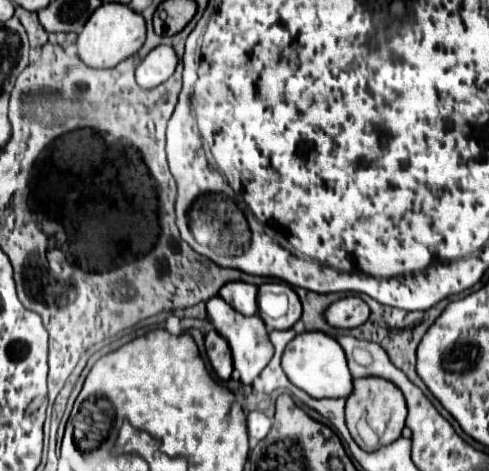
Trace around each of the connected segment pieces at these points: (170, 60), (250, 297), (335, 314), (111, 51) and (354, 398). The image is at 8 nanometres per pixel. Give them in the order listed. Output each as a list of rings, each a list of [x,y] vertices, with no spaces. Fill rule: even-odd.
[[[157,46],[147,54],[147,58],[137,66],[135,76],[139,86],[153,88],[169,80],[177,66],[177,54],[171,46]]]
[[[241,280],[227,282],[219,290],[219,296],[245,316],[251,316],[257,312],[257,286],[255,284],[247,284]]]
[[[347,296],[331,304],[327,310],[327,322],[335,328],[355,328],[361,326],[369,318],[371,310],[369,306],[357,298],[357,296]]]
[[[107,2],[93,12],[83,32],[79,34],[77,38],[79,58],[91,68],[113,68],[121,60],[137,54],[145,42],[145,36],[147,36],[147,24],[139,12],[133,12],[127,4]]]
[[[363,376],[363,378],[353,378],[353,392],[351,396],[347,396],[347,404],[345,404],[345,418],[347,418],[347,428],[353,436],[353,440],[363,448],[363,450],[375,450],[365,446],[363,438],[357,432],[357,424],[361,420],[367,422],[367,426],[379,436],[379,446],[387,446],[391,444],[395,438],[401,436],[401,430],[405,426],[405,416],[407,416],[407,406],[405,406],[405,398],[403,392],[391,384],[385,378],[379,376]]]

